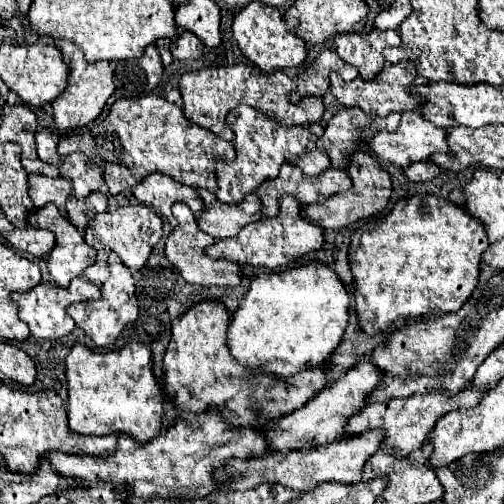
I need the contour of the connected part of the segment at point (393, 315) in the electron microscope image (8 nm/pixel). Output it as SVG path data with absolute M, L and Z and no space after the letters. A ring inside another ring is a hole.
M411 195L399 199L393 211L377 221L365 223L351 235L349 263L355 277L355 299L359 325L367 335L399 329L405 319L429 315L433 309L453 313L473 295L479 283L481 255L487 249L485 225L469 215L463 207L437 195Z

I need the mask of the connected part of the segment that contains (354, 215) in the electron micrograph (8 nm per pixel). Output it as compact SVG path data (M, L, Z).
M367 151L353 153L353 159L347 167L347 175L353 181L349 191L337 193L337 195L329 197L329 201L325 201L325 203L305 205L301 209L301 217L309 223L323 227L323 229L341 229L341 227L347 227L347 225L363 219L363 217L375 215L377 211L385 209L385 205L389 203L389 197L391 197L391 179L389 179L389 173L381 167L381 163L371 153L367 153Z

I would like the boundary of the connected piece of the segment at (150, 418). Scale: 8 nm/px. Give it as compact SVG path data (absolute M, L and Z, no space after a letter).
M77 343L65 359L69 389L69 427L79 435L127 433L149 441L161 431L163 391L153 375L153 353L147 345L129 343L115 353L97 355Z

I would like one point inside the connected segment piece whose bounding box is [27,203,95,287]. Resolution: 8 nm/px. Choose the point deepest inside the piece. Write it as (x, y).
(71, 254)

